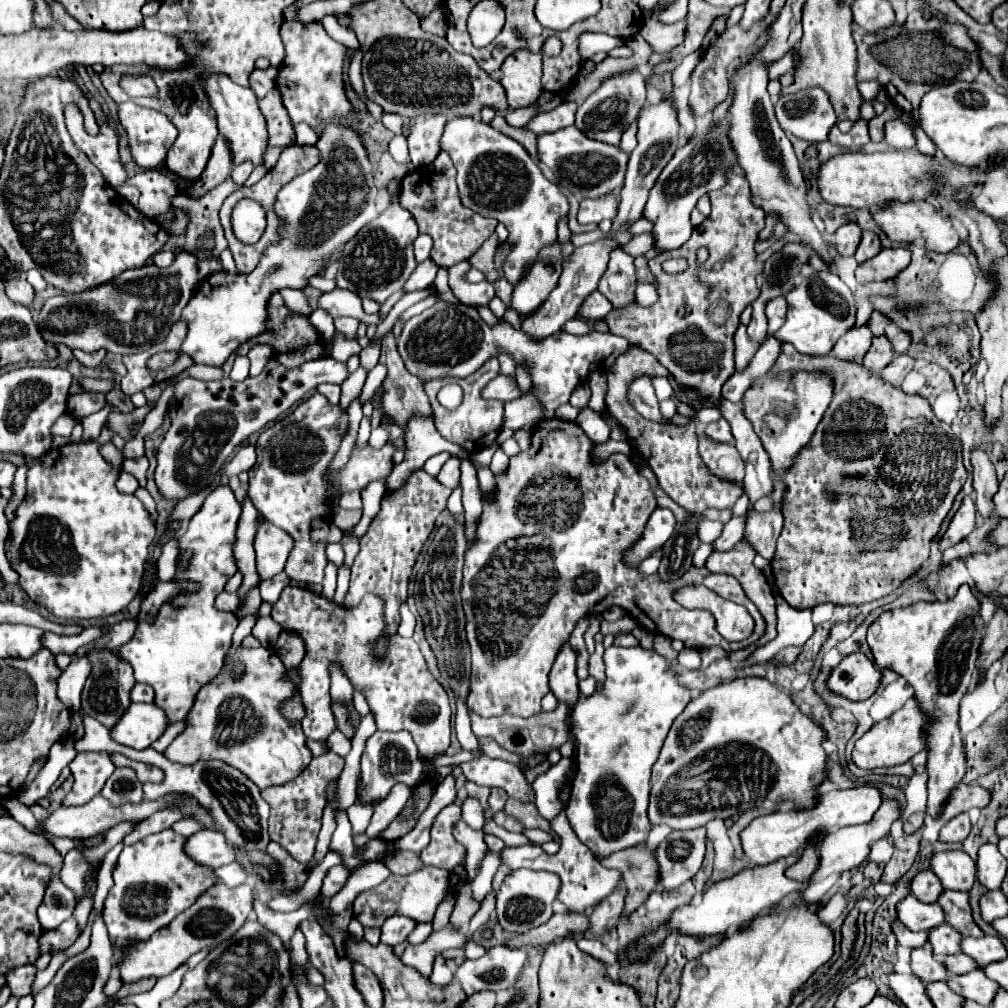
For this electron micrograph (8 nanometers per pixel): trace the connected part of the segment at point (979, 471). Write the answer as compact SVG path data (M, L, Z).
M974 451L972 455L974 463L974 491L976 491L976 509L982 519L992 517L992 495L996 495L996 473L994 465L988 461L986 453Z

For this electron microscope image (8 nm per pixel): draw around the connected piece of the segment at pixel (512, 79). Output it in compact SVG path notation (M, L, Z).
M514 51L504 59L500 83L506 91L508 107L520 109L542 95L542 55L532 51Z

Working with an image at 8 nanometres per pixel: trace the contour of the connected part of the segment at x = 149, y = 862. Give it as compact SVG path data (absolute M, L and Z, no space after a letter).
M164 829L122 849L114 869L114 887L102 909L108 935L114 943L114 965L124 959L130 947L148 941L156 929L166 927L218 881L212 867L194 863L194 859L186 855L184 843L186 837L178 835L174 829Z

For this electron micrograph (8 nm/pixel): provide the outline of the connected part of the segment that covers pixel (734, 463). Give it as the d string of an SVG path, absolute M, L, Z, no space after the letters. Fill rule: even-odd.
M704 435L698 437L700 445L700 457L704 459L706 467L720 479L732 481L736 485L742 485L744 479L744 461L740 459L740 453L732 447L732 443L714 443L706 439Z

